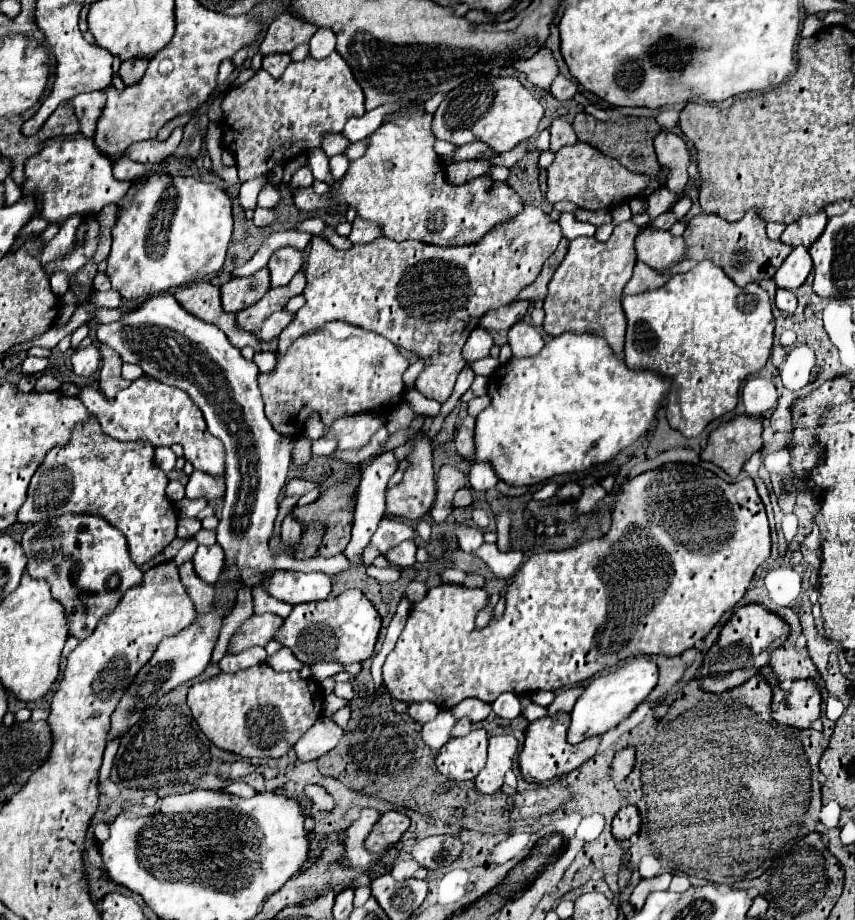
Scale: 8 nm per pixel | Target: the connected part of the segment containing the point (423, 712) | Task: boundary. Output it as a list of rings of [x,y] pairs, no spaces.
[[[413,703],[413,705],[409,705],[409,711],[407,711],[407,715],[413,719],[413,721],[417,721],[417,723],[427,723],[427,721],[431,721],[431,719],[435,719],[437,717],[437,713],[439,713],[439,707],[435,707],[433,703]]]

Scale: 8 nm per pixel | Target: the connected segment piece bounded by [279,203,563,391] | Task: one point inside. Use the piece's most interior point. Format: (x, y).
(425, 298)

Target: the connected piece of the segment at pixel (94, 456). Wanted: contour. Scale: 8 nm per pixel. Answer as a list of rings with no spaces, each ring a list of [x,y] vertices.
[[[97,417],[75,425],[71,441],[53,447],[35,471],[27,501],[19,509],[19,523],[35,523],[63,513],[99,515],[121,529],[129,543],[131,559],[137,565],[159,555],[173,539],[177,513],[165,495],[167,475],[153,461],[153,445],[147,441],[121,443],[103,433]]]

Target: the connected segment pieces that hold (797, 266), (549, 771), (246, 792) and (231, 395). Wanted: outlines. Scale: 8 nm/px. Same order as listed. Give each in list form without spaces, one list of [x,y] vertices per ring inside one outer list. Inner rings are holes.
[[[795,247],[791,251],[789,259],[785,259],[785,263],[775,273],[777,287],[795,291],[797,287],[801,287],[805,283],[811,267],[813,267],[813,259],[811,259],[809,251],[805,247]]]
[[[559,713],[553,717],[549,717],[549,715],[541,717],[527,727],[525,743],[519,753],[519,769],[521,769],[521,775],[525,781],[531,781],[531,783],[549,781],[553,777],[559,777],[559,775],[565,775],[569,771],[577,769],[579,765],[583,765],[585,761],[589,761],[595,755],[595,751],[601,743],[601,737],[587,739],[579,745],[569,745],[565,741],[565,727],[567,725],[569,725],[569,713]]]
[[[233,781],[233,783],[229,783],[229,785],[225,787],[225,791],[227,791],[227,793],[233,793],[233,795],[237,795],[237,797],[253,797],[253,795],[257,793],[253,787],[249,787],[249,785],[243,783],[243,781]]]
[[[171,293],[155,295],[125,313],[123,319],[101,325],[97,339],[115,349],[123,363],[135,363],[151,379],[189,393],[207,417],[211,435],[223,441],[227,493],[217,527],[217,543],[223,547],[227,563],[235,559],[239,573],[245,569],[311,571],[313,559],[297,561],[293,555],[275,555],[269,551],[269,537],[295,439],[277,435],[265,417],[261,391],[257,387],[259,369],[255,363],[243,359],[241,351],[229,343],[221,329],[187,313]]]

